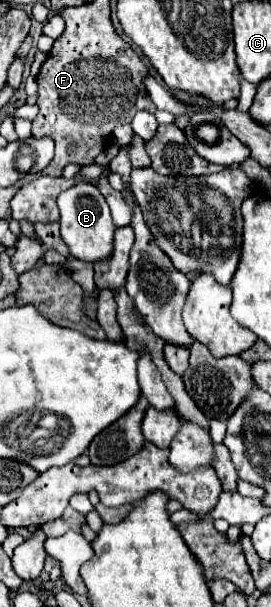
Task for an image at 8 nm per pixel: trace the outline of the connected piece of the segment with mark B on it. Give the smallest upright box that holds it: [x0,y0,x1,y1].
[58,183,116,263]

